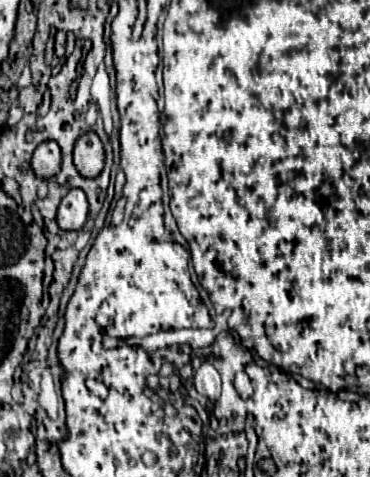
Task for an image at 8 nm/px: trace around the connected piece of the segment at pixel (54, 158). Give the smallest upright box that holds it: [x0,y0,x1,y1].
[32,140,60,178]

